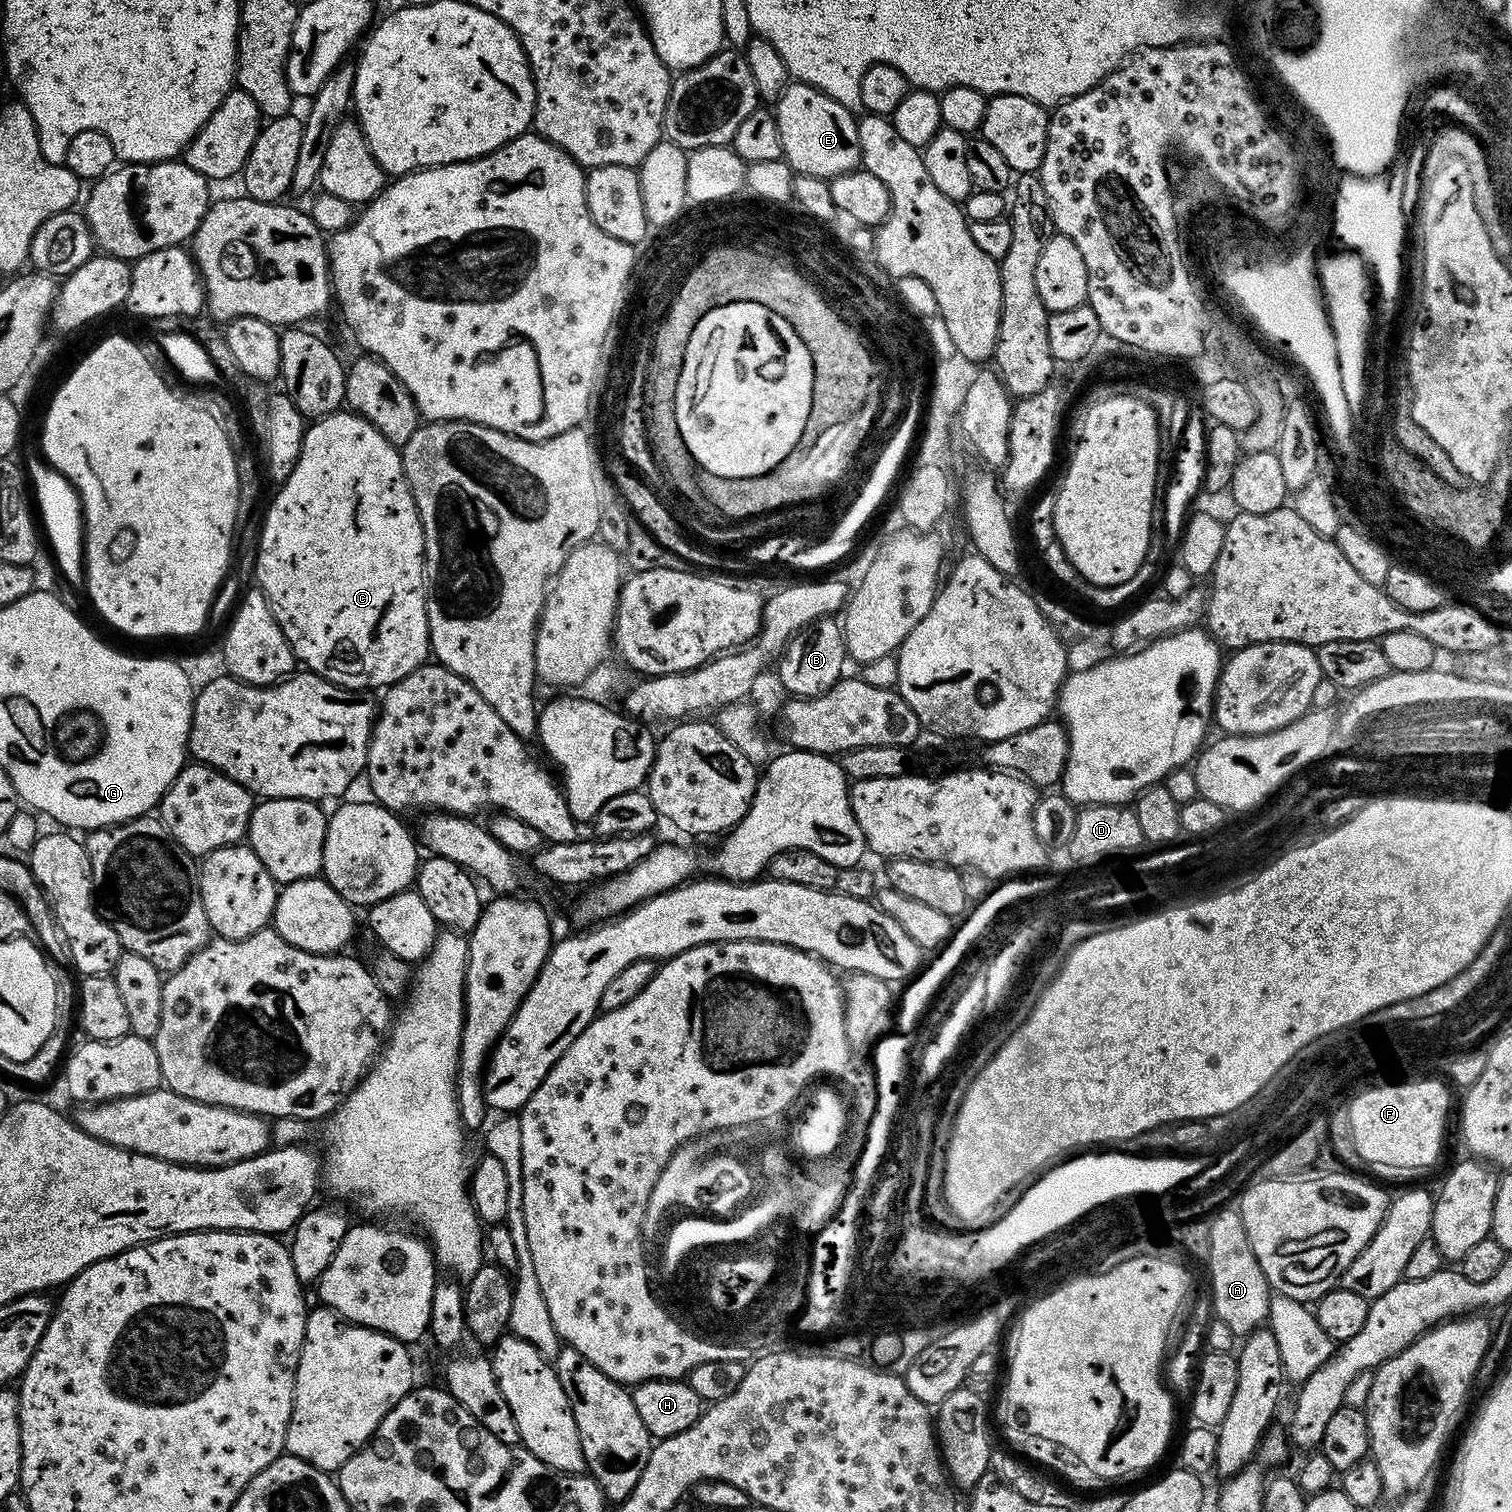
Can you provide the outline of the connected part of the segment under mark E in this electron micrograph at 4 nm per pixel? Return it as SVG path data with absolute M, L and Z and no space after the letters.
M789 83L782 98L776 101L774 111L778 122L778 134L782 134L783 159L788 161L793 173L817 176L828 182L834 176L854 172L861 167L857 117L846 106L834 102L834 98L830 98L825 92L820 92L809 84Z

